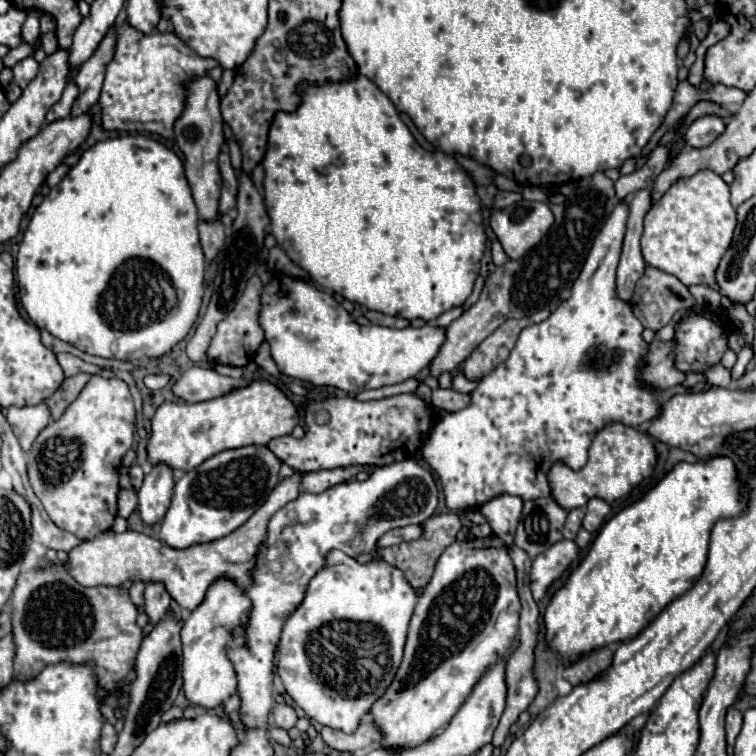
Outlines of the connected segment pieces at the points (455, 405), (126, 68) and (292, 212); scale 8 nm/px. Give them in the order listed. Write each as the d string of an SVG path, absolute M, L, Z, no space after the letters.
M443 388L433 390L433 406L445 408L447 412L457 412L465 408L469 402L471 402L469 394L461 394L455 390L443 390Z
M123 24L117 28L117 48L113 60L107 64L103 96L99 100L103 108L103 128L105 130L121 130L121 132L153 132L163 138L173 138L173 122L181 116L185 108L187 90L185 84L193 78L207 76L209 70L217 68L217 60L213 58L199 58L191 52L173 32L155 32L151 36L141 34L139 30Z
M355 76L351 80L343 82L325 82L325 84L299 84L299 96L301 104L293 112L277 112L273 118L273 124L269 128L269 142L267 152L263 158L265 177L263 180L264 202L267 214L271 218L271 232L277 240L277 244L285 250L285 254L303 268L315 284L321 288L335 292L343 296L349 302L357 302L361 306L367 306L369 310L377 310L389 316L401 316L405 320L421 318L425 322L435 320L443 312L461 306L475 284L475 278L479 274L479 262L485 252L485 230L483 230L483 216L481 216L481 200L475 192L473 180L469 174L457 164L457 160L451 154L445 152L427 152L423 150L417 140L411 136L409 128L401 122L395 106L391 100L379 92L379 88L367 78L367 76Z

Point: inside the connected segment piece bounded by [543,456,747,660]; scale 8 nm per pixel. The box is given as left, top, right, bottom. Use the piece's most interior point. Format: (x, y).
(648, 554)

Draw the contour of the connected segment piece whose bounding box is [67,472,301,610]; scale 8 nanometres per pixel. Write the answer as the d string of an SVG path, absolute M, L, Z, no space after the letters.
M293 472L293 476L283 478L275 486L265 504L235 532L227 534L225 538L207 544L193 544L183 550L171 548L159 538L151 538L133 530L127 530L123 534L107 530L103 532L103 536L97 536L69 552L69 572L83 586L119 586L125 580L163 580L167 584L167 592L177 600L177 604L187 610L193 610L203 602L207 588L221 576L233 578L243 588L251 588L255 584L251 572L257 564L259 546L267 540L267 522L279 508L283 508L299 496L299 486L301 472Z

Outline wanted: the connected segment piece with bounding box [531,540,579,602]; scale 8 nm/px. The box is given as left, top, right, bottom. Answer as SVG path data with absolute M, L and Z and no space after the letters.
M561 540L533 560L531 592L537 602L547 594L549 586L565 574L565 570L577 560L577 556L577 544L573 540Z

